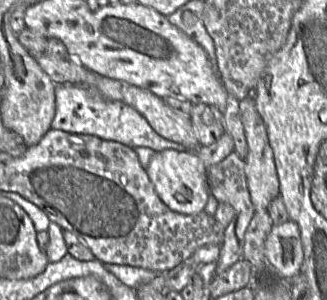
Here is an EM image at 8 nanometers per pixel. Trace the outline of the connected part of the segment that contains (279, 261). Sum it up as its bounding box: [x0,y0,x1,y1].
[265,220,304,278]

